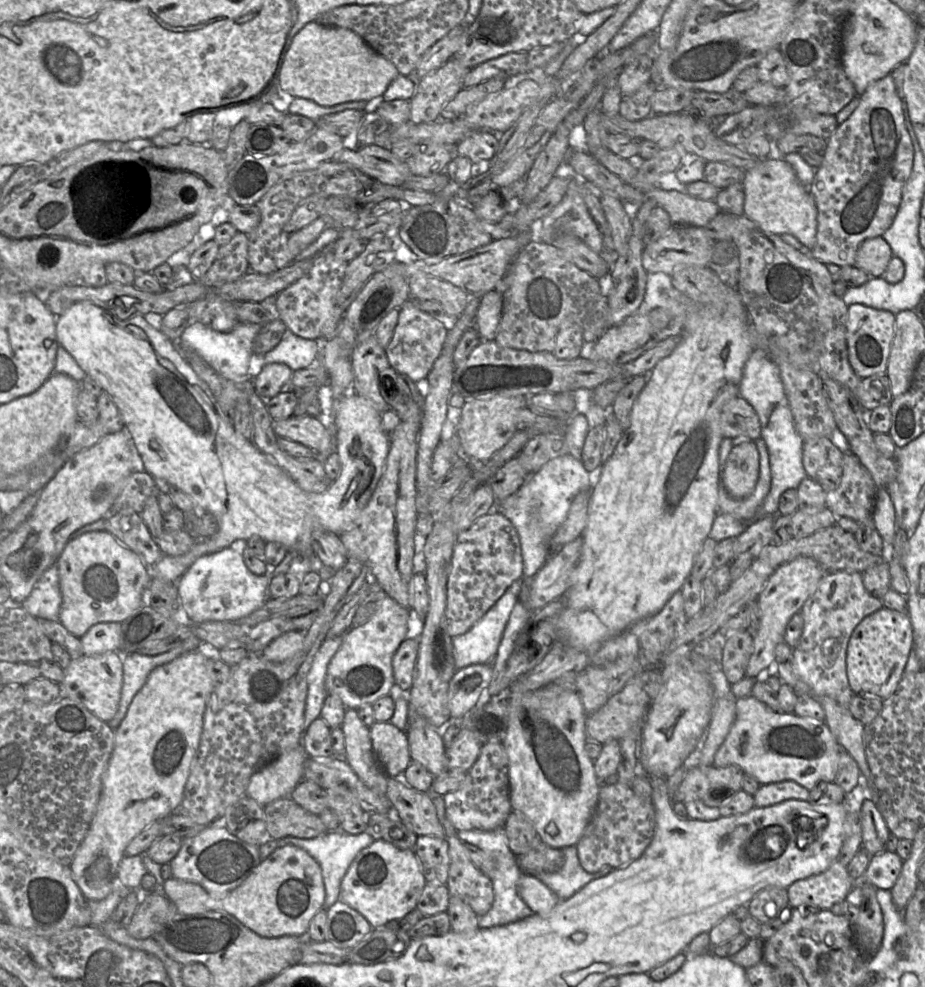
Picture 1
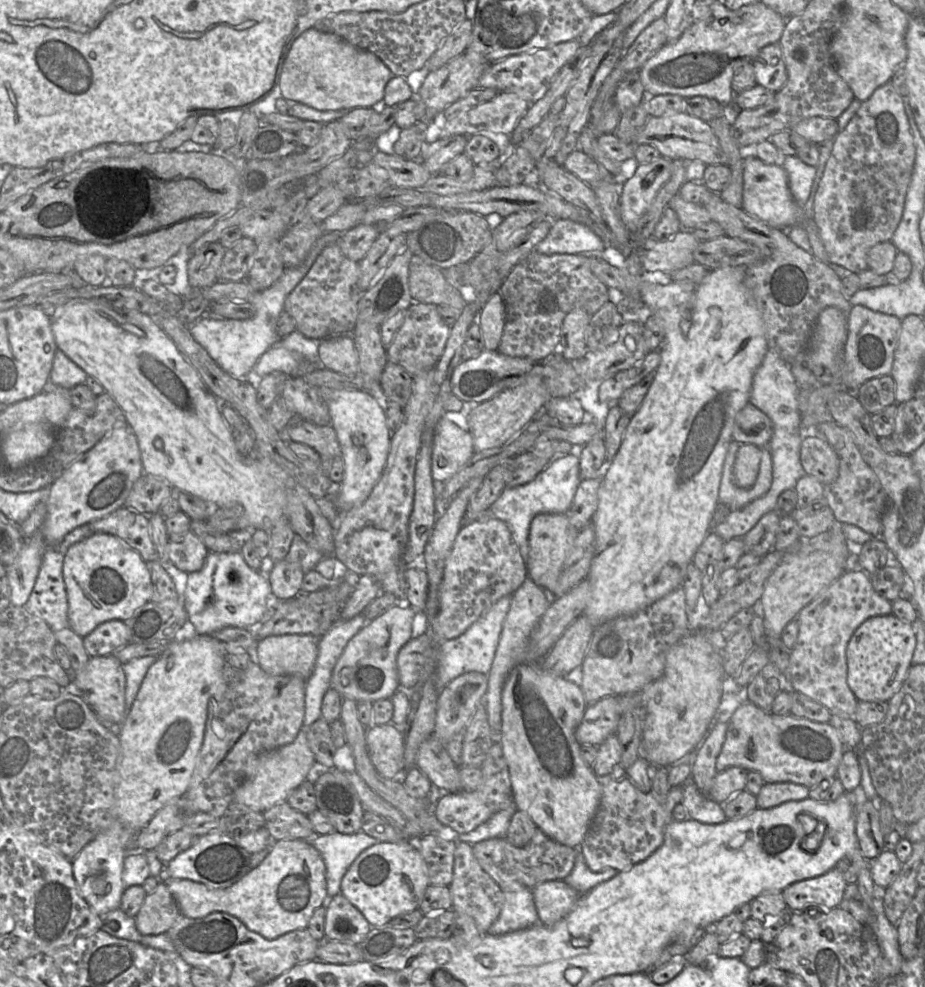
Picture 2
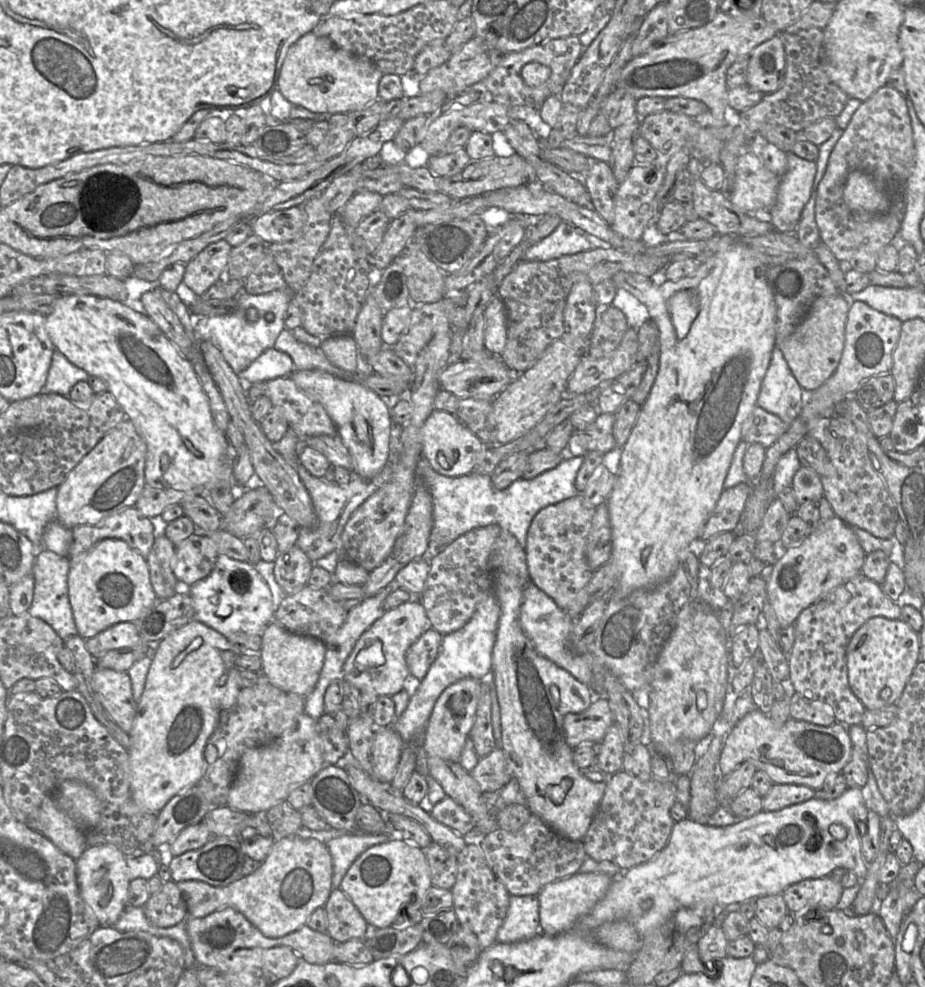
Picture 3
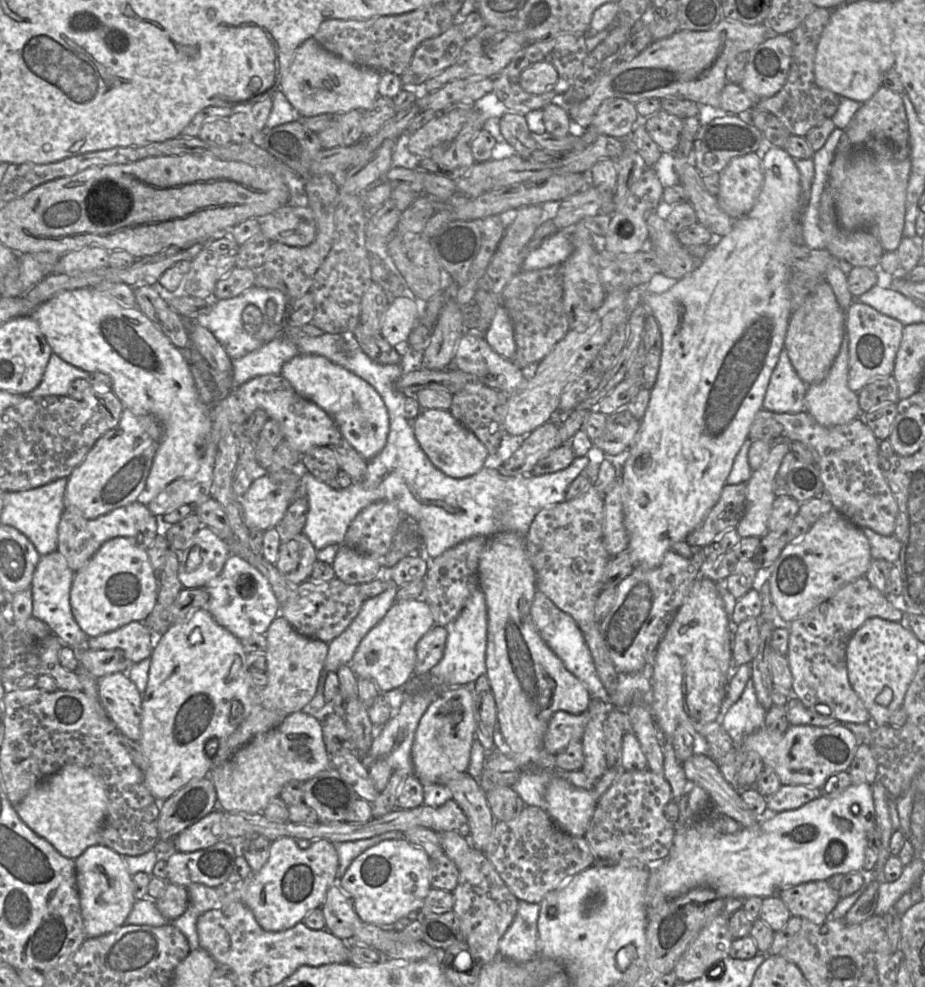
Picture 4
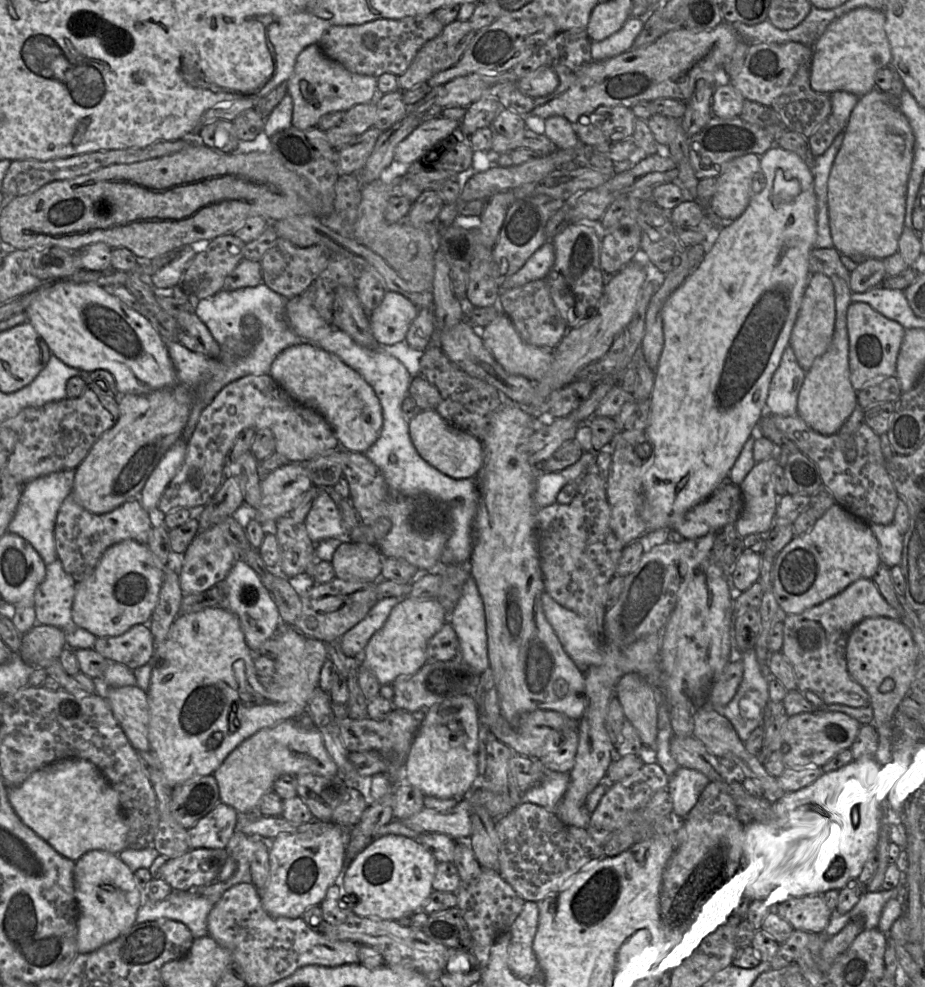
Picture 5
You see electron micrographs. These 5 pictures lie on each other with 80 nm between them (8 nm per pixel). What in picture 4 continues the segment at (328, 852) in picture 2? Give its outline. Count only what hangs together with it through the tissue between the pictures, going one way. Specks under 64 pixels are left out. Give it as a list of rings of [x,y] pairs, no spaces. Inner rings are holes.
[[[391,830],[375,835],[371,838],[358,839],[355,841],[335,842],[334,846],[339,858],[336,878],[339,880],[344,875],[352,861],[366,849],[380,843],[381,841],[391,839],[405,839],[404,832]]]

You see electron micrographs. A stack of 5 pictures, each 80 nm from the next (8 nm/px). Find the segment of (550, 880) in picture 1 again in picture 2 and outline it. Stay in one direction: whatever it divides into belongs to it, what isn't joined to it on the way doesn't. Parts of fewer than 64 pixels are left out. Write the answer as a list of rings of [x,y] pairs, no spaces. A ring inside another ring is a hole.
[[[576,848],[575,864],[570,874],[563,880],[580,894],[586,893],[596,885],[605,882],[619,873],[615,868],[608,867],[599,872],[590,870],[585,862],[581,848]]]

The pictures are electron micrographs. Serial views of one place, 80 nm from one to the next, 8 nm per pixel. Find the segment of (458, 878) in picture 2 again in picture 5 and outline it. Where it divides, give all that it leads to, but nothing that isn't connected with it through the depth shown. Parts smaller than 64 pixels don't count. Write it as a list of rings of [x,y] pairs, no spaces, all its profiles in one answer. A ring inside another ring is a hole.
[[[482,868],[480,875],[469,882],[462,882],[455,892],[457,908],[463,914],[473,939],[472,957],[480,965],[482,971],[488,968],[492,947],[497,938],[508,932],[523,909],[525,901],[502,878],[498,871]]]

